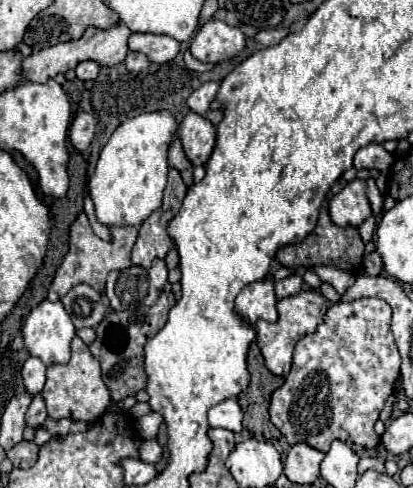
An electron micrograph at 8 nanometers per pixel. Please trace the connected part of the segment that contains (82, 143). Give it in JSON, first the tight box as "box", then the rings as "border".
{"box":[70,112,96,152],"border":[[[80,112],[74,116],[72,126],[70,126],[70,142],[78,152],[84,152],[90,146],[94,138],[94,128],[96,128],[94,116],[86,112]]]}

